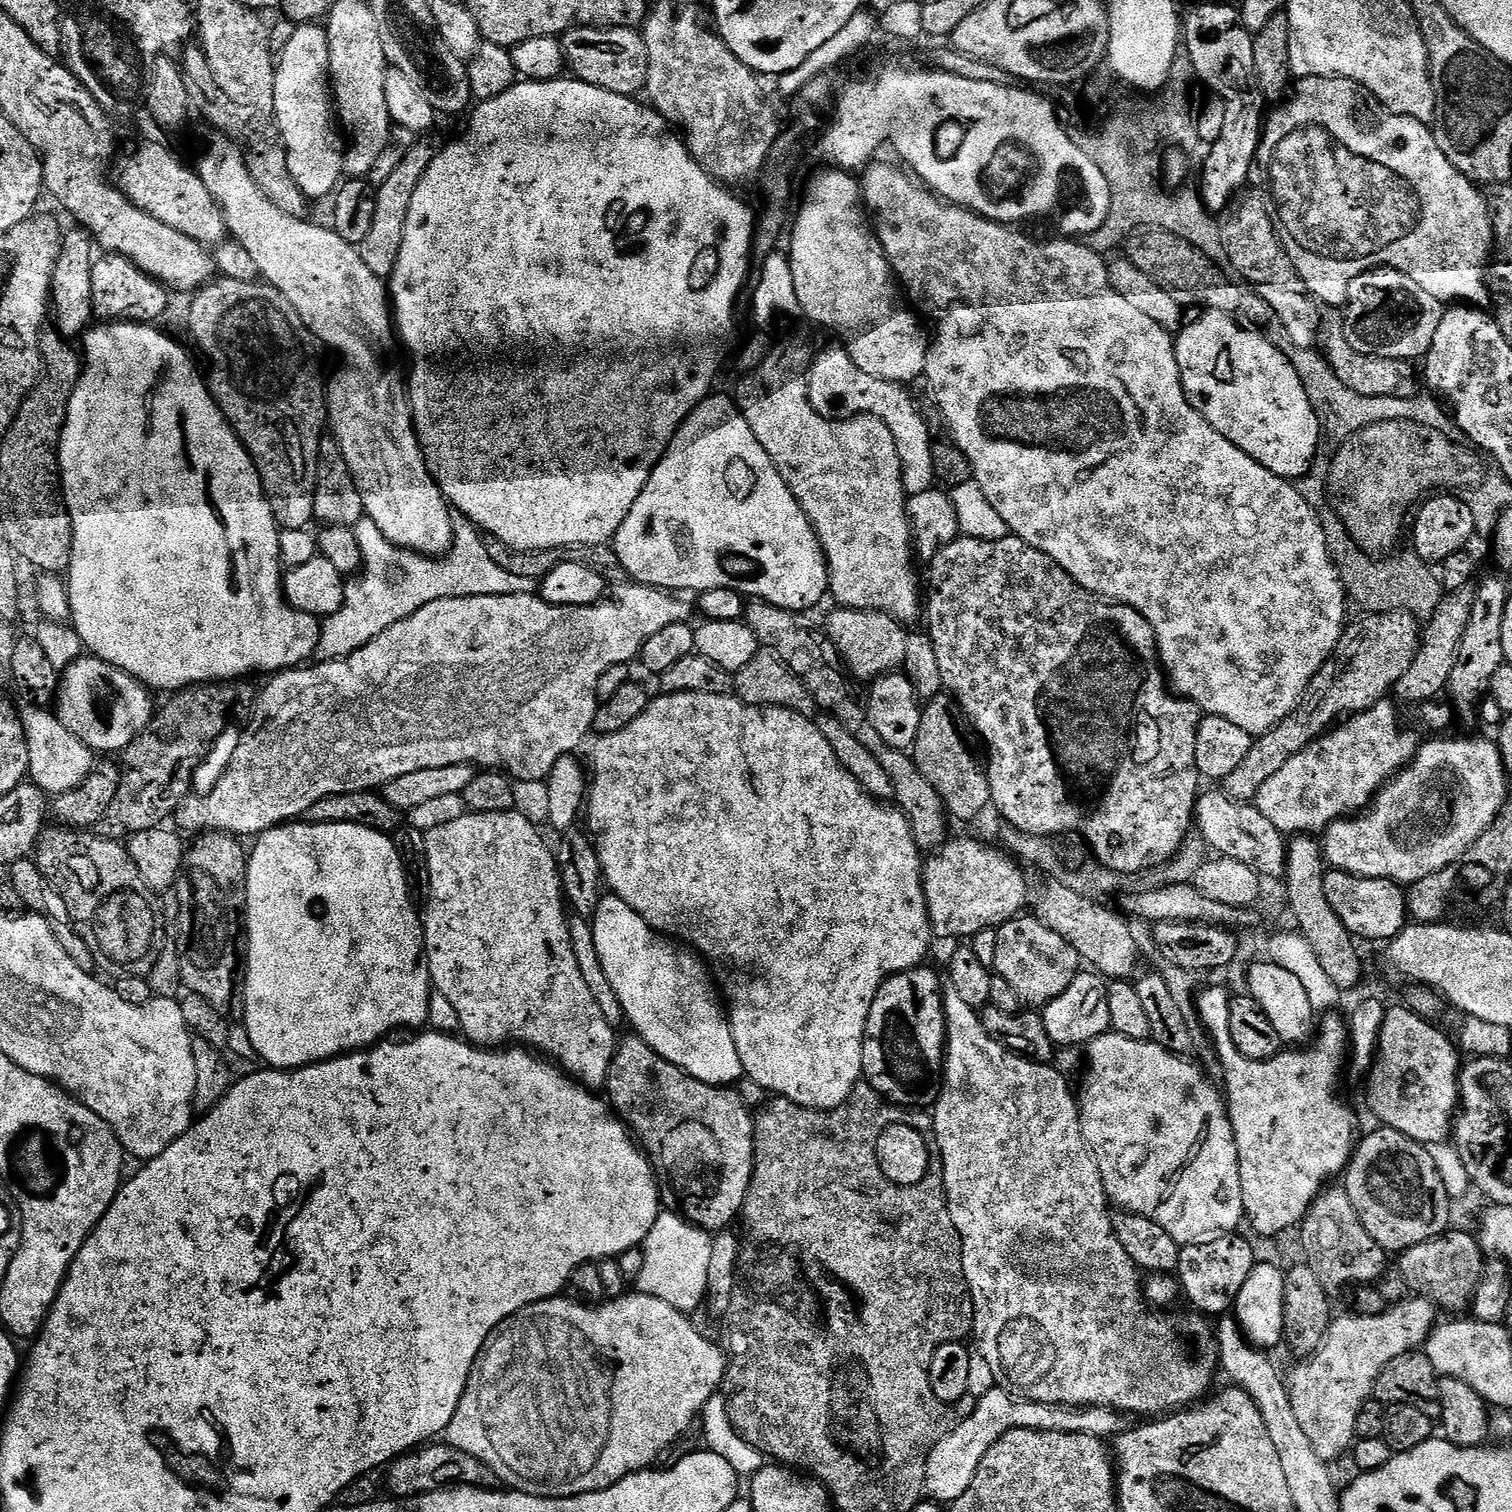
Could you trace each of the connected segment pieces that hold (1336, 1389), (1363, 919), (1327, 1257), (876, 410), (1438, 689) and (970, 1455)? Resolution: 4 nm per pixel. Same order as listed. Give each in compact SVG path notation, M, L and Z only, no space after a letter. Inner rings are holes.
M1411 1299L1401 1304L1393 1303L1377 1317L1337 1315L1320 1349L1292 1372L1291 1379L1296 1381L1296 1388L1289 1388L1289 1396L1296 1400L1292 1407L1294 1416L1300 1416L1298 1426L1304 1424L1303 1433L1312 1436L1310 1446L1320 1448L1318 1458L1332 1456L1339 1461L1336 1452L1343 1457L1340 1448L1348 1452L1344 1447L1346 1444L1351 1449L1358 1436L1356 1423L1362 1420L1362 1406L1373 1399L1382 1370L1386 1370L1394 1358L1417 1351L1427 1341L1437 1323L1438 1309L1431 1300Z
M1328 870L1324 874L1324 890L1326 902L1330 902L1330 910L1338 914L1338 918L1353 937L1365 936L1368 940L1391 942L1409 923L1406 892L1397 883L1374 878L1360 879L1350 873Z
M1343 1186L1332 1187L1325 1187L1312 1201L1299 1225L1300 1244L1304 1247L1303 1259L1314 1270L1318 1282L1322 1282L1322 1286L1329 1290L1371 1285L1387 1266L1389 1253L1378 1246L1378 1242L1370 1238L1366 1226L1362 1226L1362 1218L1358 1218L1358 1210L1354 1210L1354 1202L1350 1202L1348 1189Z
M843 347L818 351L811 357L808 367L808 405L827 420L849 420L851 416L873 416L890 430L896 443L900 466L904 471L904 491L908 496L917 496L933 491L936 484L932 445L934 437L928 433L928 424L914 401L908 397L908 388L892 380L879 380L858 366L848 357Z
M1468 590L1445 595L1440 605L1434 610L1432 617L1423 625L1422 639L1414 662L1410 663L1410 668L1406 670L1402 678L1398 678L1394 687L1394 695L1397 696L1395 699L1401 705L1404 703L1421 706L1443 697L1440 696L1443 692L1445 695L1448 680L1456 665L1456 656L1460 653L1460 643L1462 634L1466 630L1466 622L1470 622L1472 598L1473 593Z
M996 1386L984 1397L975 1401L976 1409L961 1422L953 1427L930 1450L926 1462L926 1482L924 1491L933 1501L951 1502L962 1498L966 1490L970 1490L970 1482L974 1482L974 1474L986 1458L986 1450L1002 1438L1012 1428L1029 1428L1039 1432L1089 1432L1092 1436L1112 1438L1121 1431L1121 1413L1099 1406L1085 1406L1082 1408L1069 1408L1058 1404L1034 1404L1027 1398L1020 1401L1011 1400L1000 1386Z

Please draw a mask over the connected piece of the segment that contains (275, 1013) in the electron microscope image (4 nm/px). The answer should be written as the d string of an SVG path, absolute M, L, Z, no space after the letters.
M285 822L261 832L248 857L248 903L246 905L246 967L242 972L242 1025L248 1031L252 1048L272 1070L304 1068L322 1060L335 1060L338 1056L357 1050L367 1050L381 1040L391 1037L395 1028L420 1030L428 1023L430 981L428 969L422 963L424 955L424 929L422 916L412 905L408 893L408 876L404 864L396 853L391 835L353 824L310 824Z

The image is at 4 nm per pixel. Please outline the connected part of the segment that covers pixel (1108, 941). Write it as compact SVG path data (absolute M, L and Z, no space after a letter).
M1048 878L1043 882L1045 884L1038 885L1036 889L1033 887L1027 893L1031 915L1054 933L1060 934L1070 946L1074 946L1081 961L1089 969L1095 970L1109 981L1124 982L1135 977L1140 952L1136 949L1135 938L1128 933L1125 917L1119 911L1116 913L1103 908L1103 903L1075 893L1058 880Z

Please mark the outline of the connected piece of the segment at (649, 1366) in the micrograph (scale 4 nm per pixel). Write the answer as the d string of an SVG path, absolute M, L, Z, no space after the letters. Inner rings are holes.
M636 1290L634 1294L625 1294L609 1299L607 1302L599 1306L589 1306L583 1302L577 1302L575 1299L569 1298L553 1298L551 1300L540 1300L537 1304L526 1306L522 1310L518 1310L513 1316L507 1316L494 1331L488 1335L488 1340L482 1346L482 1350L478 1354L478 1358L472 1367L472 1373L468 1379L466 1390L462 1394L462 1398L458 1402L458 1410L454 1410L454 1418L449 1422L446 1429L446 1442L451 1448L462 1450L466 1454L470 1454L474 1458L478 1458L482 1462L486 1462L486 1466L490 1466L490 1470L494 1470L497 1481L501 1485L507 1486L509 1489L525 1492L531 1496L577 1496L578 1494L586 1494L587 1492L597 1492L598 1490L606 1490L610 1486L614 1486L622 1478L629 1476L631 1472L643 1472L652 1464L692 1423L697 1423L698 1417L703 1413L706 1402L710 1397L717 1395L718 1389L723 1385L724 1373L726 1371L726 1352L723 1347L720 1348L712 1340L707 1340L694 1325L691 1324L689 1317L683 1312L679 1312L674 1306L670 1306L668 1302L662 1302L660 1298L647 1296L645 1292Z

